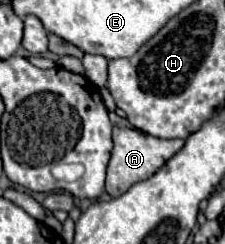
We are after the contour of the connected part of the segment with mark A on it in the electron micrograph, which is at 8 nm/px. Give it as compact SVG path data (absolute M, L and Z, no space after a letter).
M109 111L109 119L113 123L113 151L111 151L111 161L107 165L107 181L105 181L105 191L111 197L123 195L131 185L149 179L153 173L157 173L181 147L183 139L159 139L153 135L147 135L139 129L135 129L125 117L119 117L115 111Z

